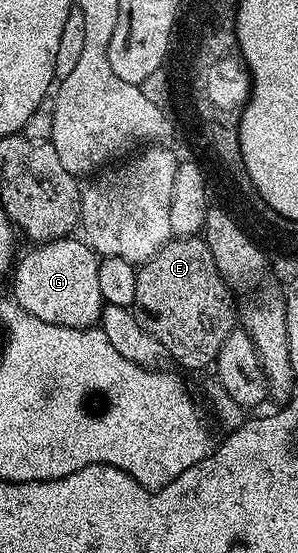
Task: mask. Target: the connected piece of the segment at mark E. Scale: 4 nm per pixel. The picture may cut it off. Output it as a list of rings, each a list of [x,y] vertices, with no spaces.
[[[173,237],[136,271],[136,322],[164,346],[171,361],[173,358],[181,362],[188,370],[211,367],[222,348],[222,340],[230,336],[238,322],[234,302],[232,306],[233,291],[218,272],[218,266],[212,265],[210,252],[203,237]]]

